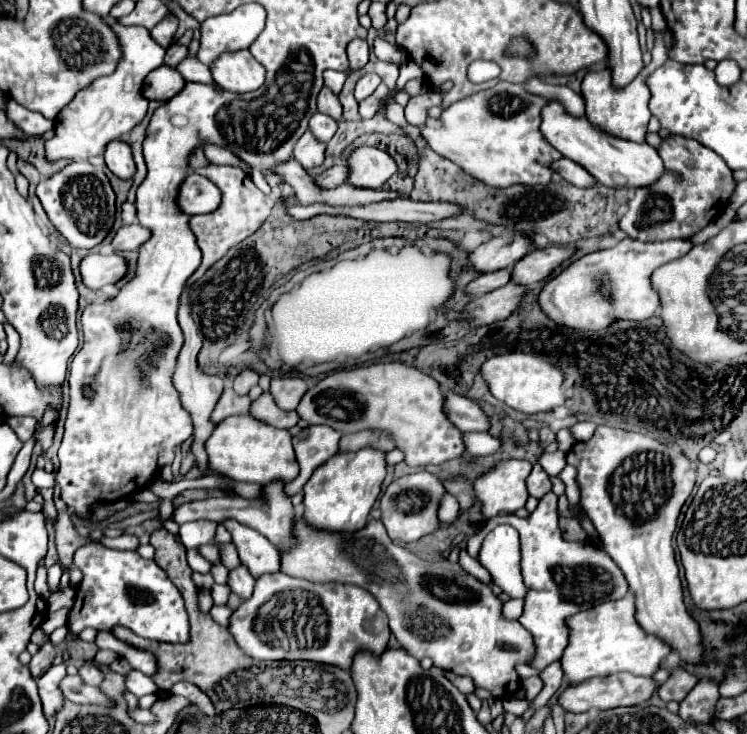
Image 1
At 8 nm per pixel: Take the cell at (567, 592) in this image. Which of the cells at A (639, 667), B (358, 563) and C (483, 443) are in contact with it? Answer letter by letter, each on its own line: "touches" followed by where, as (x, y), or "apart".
A: touches (581, 611)
B: touches (530, 635)
C: apart

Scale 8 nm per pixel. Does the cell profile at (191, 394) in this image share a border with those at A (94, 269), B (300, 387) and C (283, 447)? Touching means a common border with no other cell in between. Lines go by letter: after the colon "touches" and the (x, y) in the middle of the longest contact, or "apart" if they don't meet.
A: apart
B: apart
C: touches (208, 454)

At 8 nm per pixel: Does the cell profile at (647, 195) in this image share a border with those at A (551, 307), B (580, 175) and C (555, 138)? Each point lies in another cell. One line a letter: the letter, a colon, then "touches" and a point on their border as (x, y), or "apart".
A: touches (657, 241)
B: apart
C: touches (661, 177)

